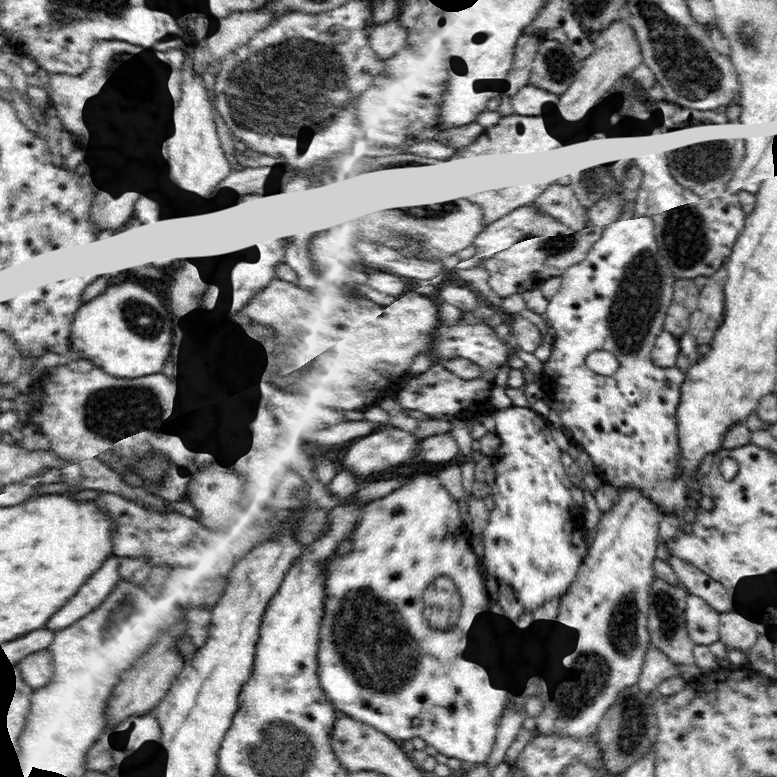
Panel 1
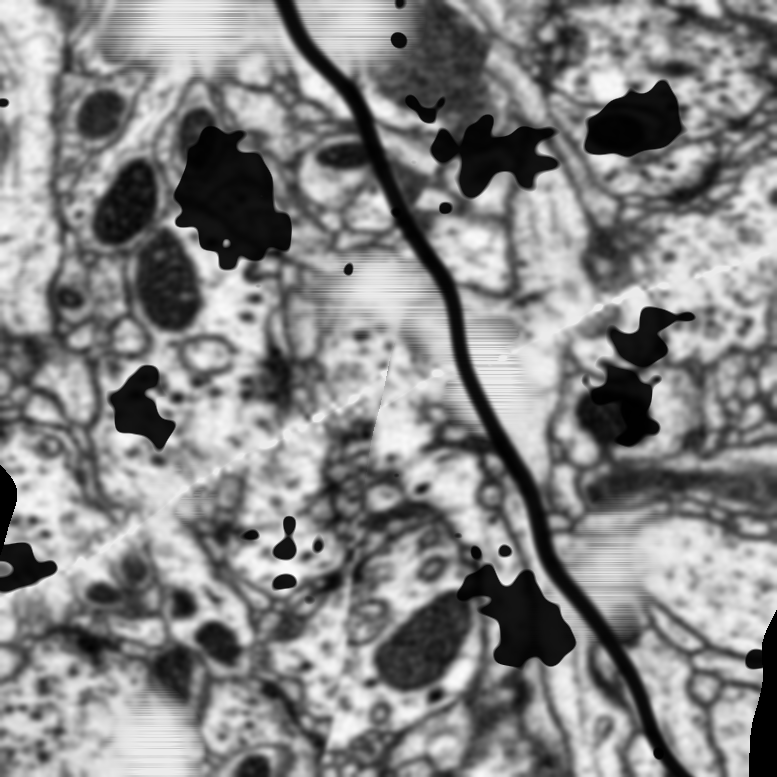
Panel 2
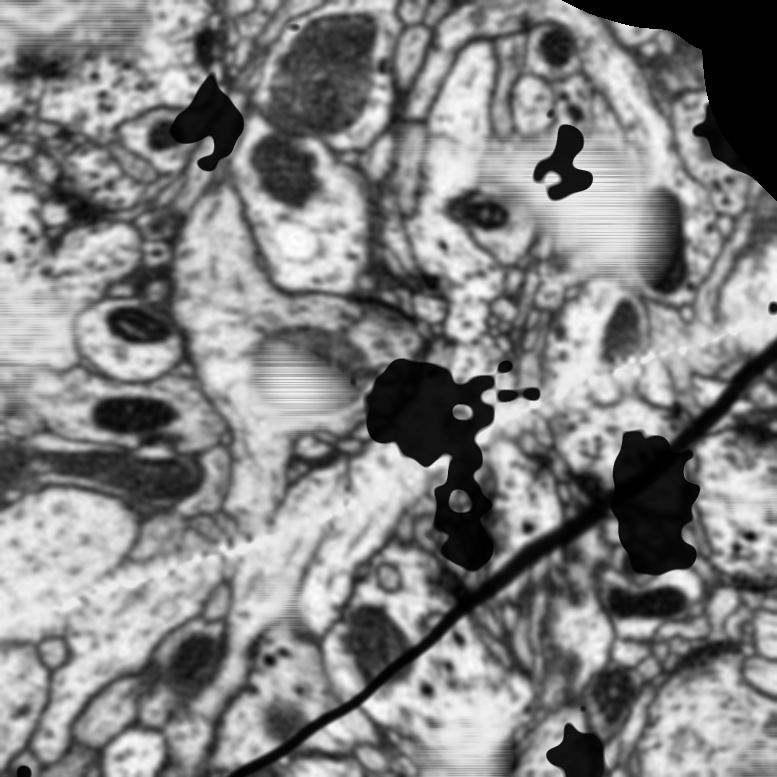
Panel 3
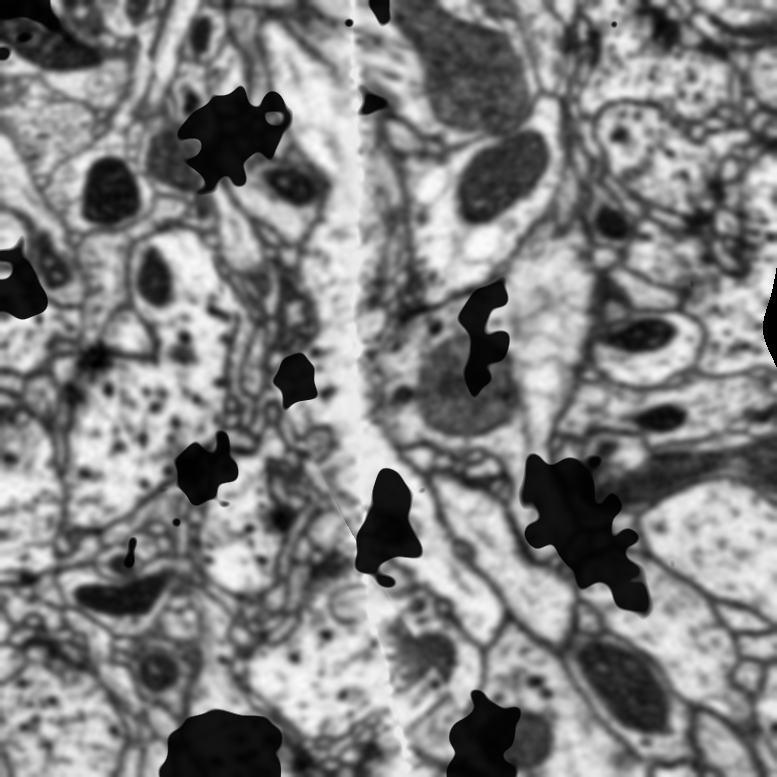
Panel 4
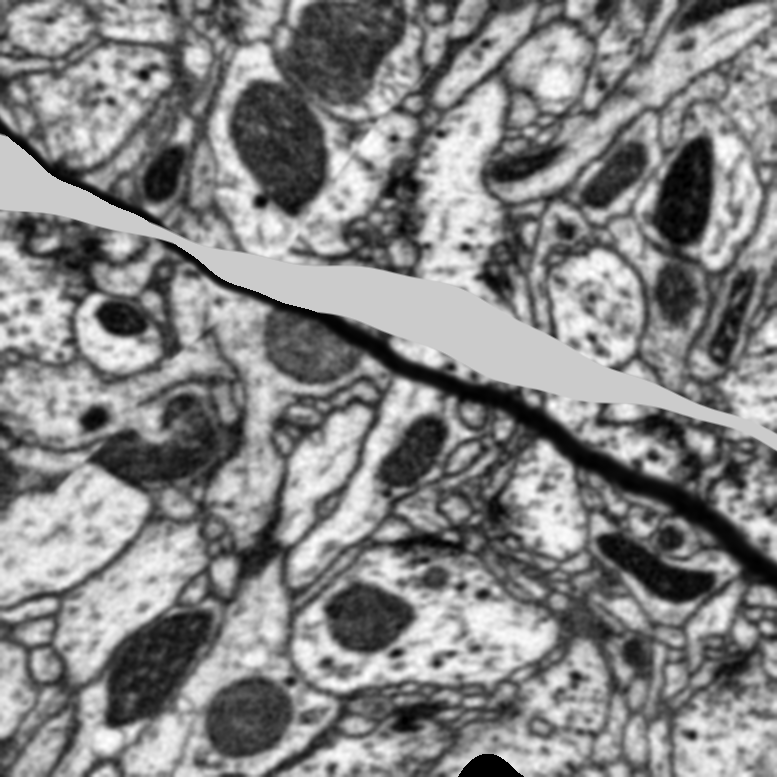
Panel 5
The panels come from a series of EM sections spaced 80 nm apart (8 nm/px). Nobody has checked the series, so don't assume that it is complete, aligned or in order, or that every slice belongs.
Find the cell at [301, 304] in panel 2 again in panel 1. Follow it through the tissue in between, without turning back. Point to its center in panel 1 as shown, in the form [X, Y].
[527, 335]

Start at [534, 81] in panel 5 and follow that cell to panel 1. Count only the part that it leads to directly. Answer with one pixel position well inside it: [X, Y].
[532, 101]

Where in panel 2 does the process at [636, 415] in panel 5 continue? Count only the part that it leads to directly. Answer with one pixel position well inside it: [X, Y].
[128, 339]

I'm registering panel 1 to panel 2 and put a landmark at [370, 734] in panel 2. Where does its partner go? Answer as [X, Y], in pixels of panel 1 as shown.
[422, 743]

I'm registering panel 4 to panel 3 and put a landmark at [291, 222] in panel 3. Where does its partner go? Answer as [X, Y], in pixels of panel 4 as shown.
[487, 224]

